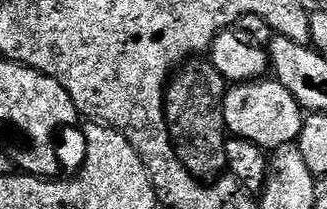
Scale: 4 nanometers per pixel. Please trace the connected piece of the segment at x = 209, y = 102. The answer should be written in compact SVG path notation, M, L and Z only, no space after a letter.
M193 58L180 65L165 90L165 121L173 152L195 179L212 182L228 169L227 133L223 102L227 82L219 70L205 58Z

